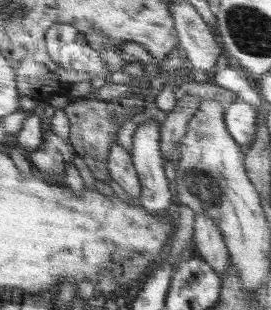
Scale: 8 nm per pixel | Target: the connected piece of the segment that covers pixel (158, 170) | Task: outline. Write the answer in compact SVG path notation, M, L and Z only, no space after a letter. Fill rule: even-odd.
M148 119L134 129L132 135L133 167L141 180L140 204L150 214L162 216L168 211L172 197L160 154L160 123Z

